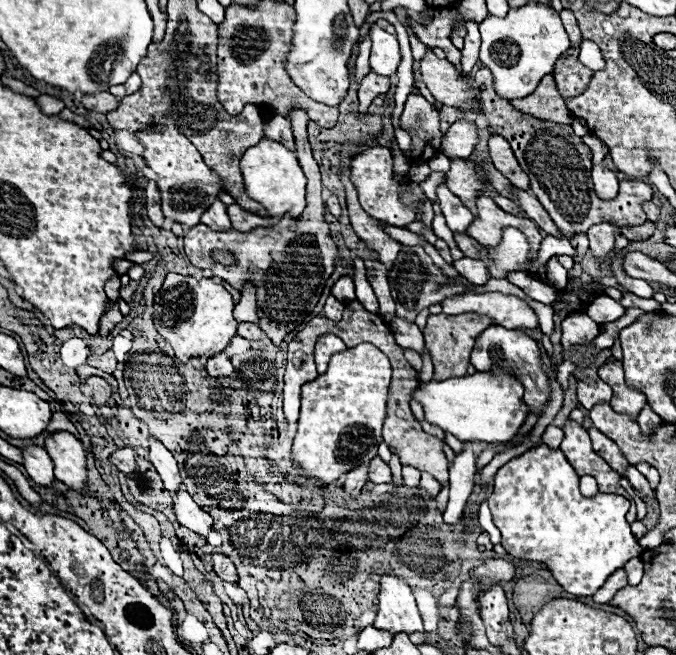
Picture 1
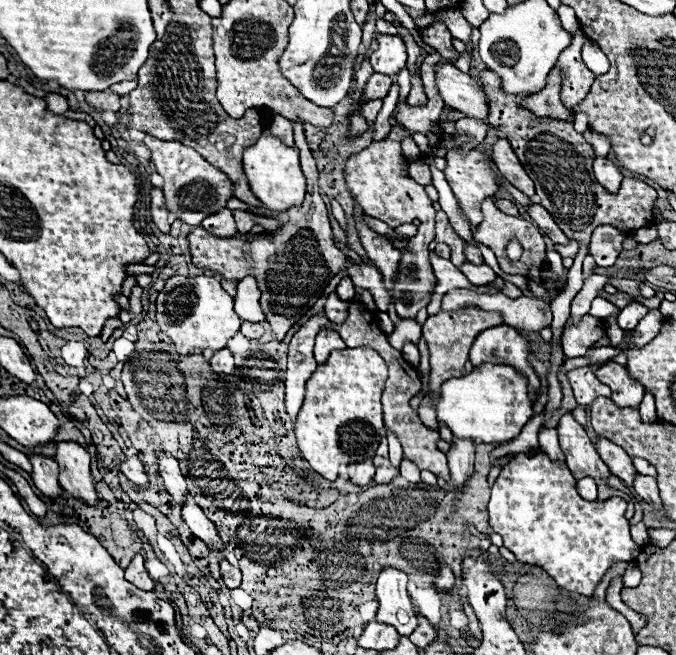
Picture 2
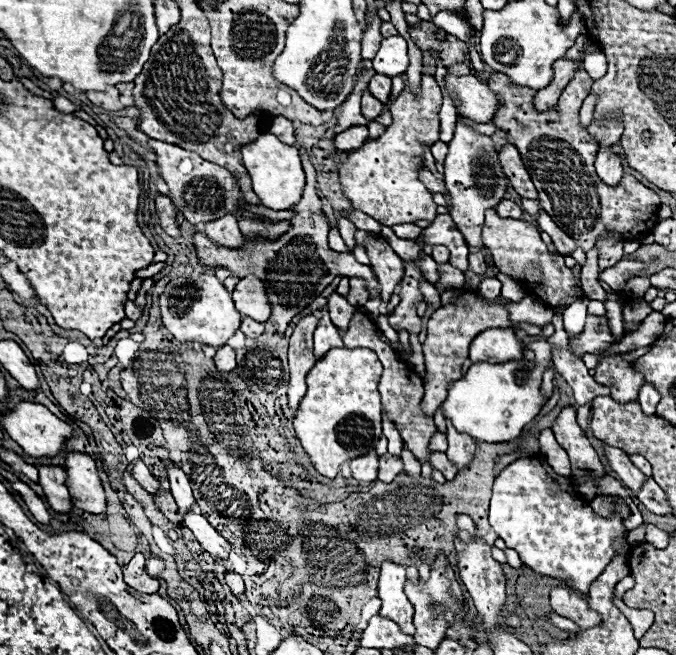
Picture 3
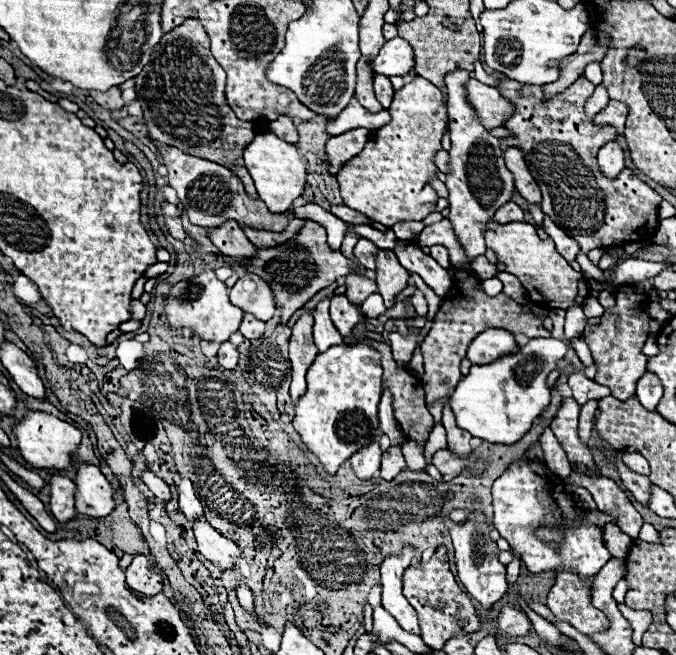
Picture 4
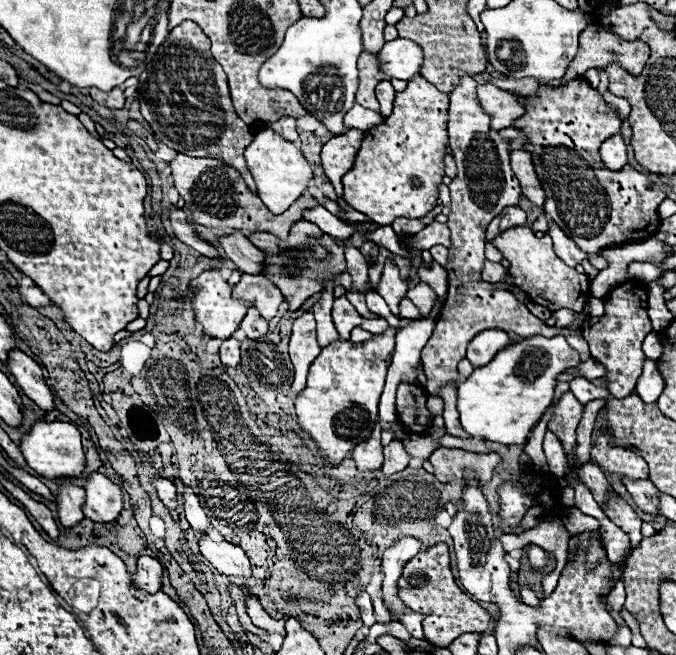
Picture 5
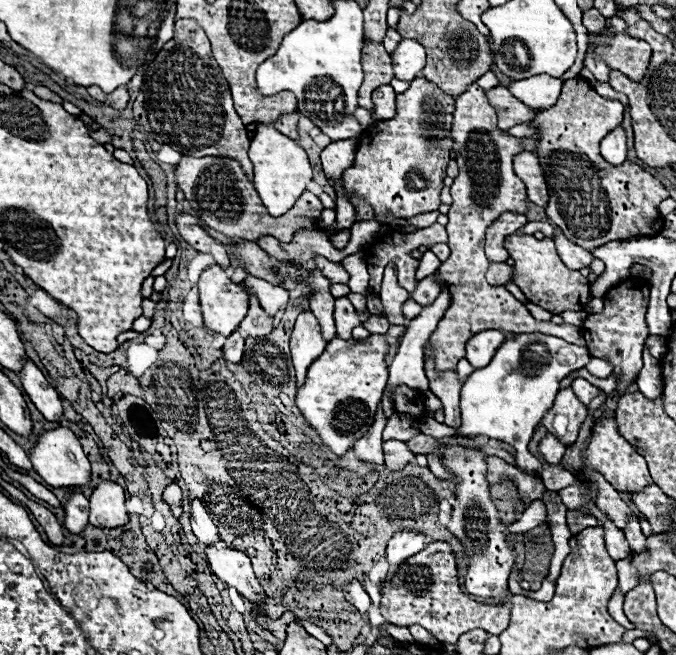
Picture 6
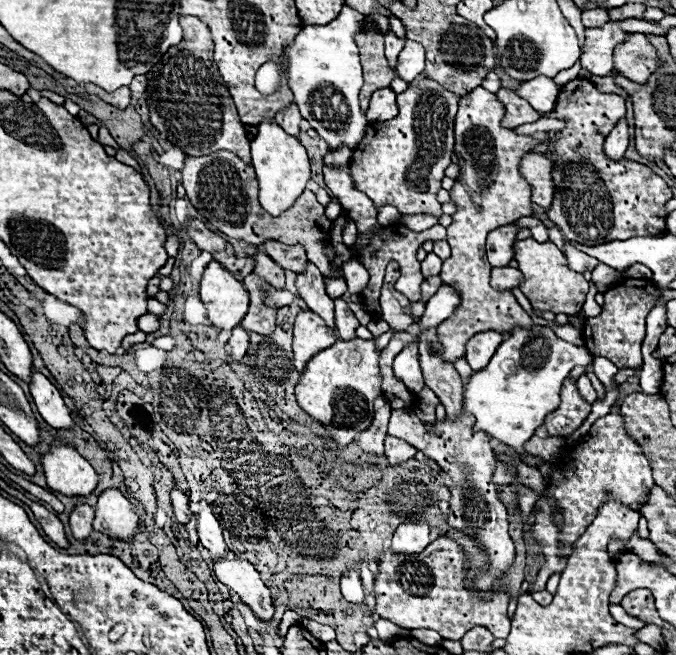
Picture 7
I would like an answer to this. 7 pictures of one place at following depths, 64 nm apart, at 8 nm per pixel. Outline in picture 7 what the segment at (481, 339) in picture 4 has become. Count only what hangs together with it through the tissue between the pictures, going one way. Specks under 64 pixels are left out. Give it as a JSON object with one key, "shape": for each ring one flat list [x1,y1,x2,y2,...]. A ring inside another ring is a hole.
{"shape":[[480,332,476,336,472,336,466,344,466,360,472,366,474,372,478,372,480,368,486,368,486,364,490,362,490,358,494,356,498,344,502,342,502,334,500,332]]}

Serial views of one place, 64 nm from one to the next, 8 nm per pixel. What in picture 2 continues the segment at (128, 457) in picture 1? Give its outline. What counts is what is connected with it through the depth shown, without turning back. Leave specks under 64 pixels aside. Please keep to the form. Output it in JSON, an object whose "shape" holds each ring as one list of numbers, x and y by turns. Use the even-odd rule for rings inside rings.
{"shape":[[128,456,122,464,120,464,120,470,122,474,132,480,134,484,148,484,148,478,144,474,144,466,142,462,138,460,138,456]]}

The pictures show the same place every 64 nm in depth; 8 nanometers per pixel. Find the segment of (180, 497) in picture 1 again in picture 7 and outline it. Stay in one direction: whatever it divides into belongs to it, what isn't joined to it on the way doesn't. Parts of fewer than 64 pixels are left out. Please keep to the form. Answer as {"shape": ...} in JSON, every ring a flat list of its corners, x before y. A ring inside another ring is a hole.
{"shape":[[228,552,226,556,214,558,212,562,214,562,214,574,218,576,218,580,228,588,236,590,242,602,248,604,260,620,266,622,272,618,274,606,272,606,270,590,264,586,258,572,248,560,236,556,234,552]]}

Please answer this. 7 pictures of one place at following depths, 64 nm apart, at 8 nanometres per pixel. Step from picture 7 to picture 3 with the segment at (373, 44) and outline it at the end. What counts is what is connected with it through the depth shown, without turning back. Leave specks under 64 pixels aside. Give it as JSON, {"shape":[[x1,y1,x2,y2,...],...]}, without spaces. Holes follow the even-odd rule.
{"shape":[[368,90,362,92,362,116,364,116,366,120,378,118,380,112,382,112,382,108,384,108,384,104,382,104,380,100,376,100]]}

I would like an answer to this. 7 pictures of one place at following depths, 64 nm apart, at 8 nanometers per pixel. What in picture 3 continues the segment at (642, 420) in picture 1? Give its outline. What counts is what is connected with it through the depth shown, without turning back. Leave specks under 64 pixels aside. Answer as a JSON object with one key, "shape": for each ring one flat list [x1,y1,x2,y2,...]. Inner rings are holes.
{"shape":[[644,384,644,386,640,388,638,402,640,402,640,406,642,406,642,412,644,412,646,416,654,416,658,400,660,400,660,394,656,392,656,388,652,388,652,386,648,386,648,384]]}

